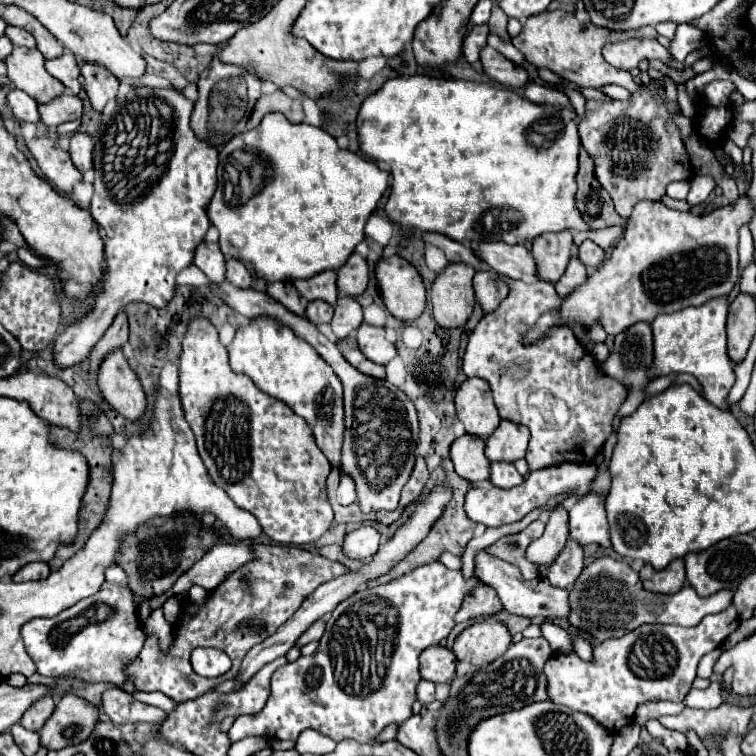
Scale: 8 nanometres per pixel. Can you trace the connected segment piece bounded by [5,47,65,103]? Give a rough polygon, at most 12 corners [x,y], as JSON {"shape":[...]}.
{"shape":[[15,47],[5,59],[9,81],[49,103],[65,91],[47,75],[37,49]]}

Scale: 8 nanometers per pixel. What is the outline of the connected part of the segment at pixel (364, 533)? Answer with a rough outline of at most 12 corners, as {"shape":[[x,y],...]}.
{"shape":[[371,525],[347,533],[343,553],[367,559],[379,549],[379,531]]}

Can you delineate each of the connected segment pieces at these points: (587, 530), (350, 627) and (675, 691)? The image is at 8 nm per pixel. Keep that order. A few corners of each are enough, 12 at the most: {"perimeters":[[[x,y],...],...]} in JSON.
{"perimeters":[[[587,491],[569,509],[569,535],[611,547],[605,495]],[[433,561],[357,591],[227,733],[375,743],[465,581]],[[737,611],[647,625],[545,667],[551,701],[607,731],[683,701]]]}

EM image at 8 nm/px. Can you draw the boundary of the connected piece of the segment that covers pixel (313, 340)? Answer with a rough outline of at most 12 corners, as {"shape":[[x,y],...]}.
{"shape":[[215,287],[311,343],[343,383],[341,471],[363,513],[393,511],[415,465],[415,405],[351,367],[267,293]]}

